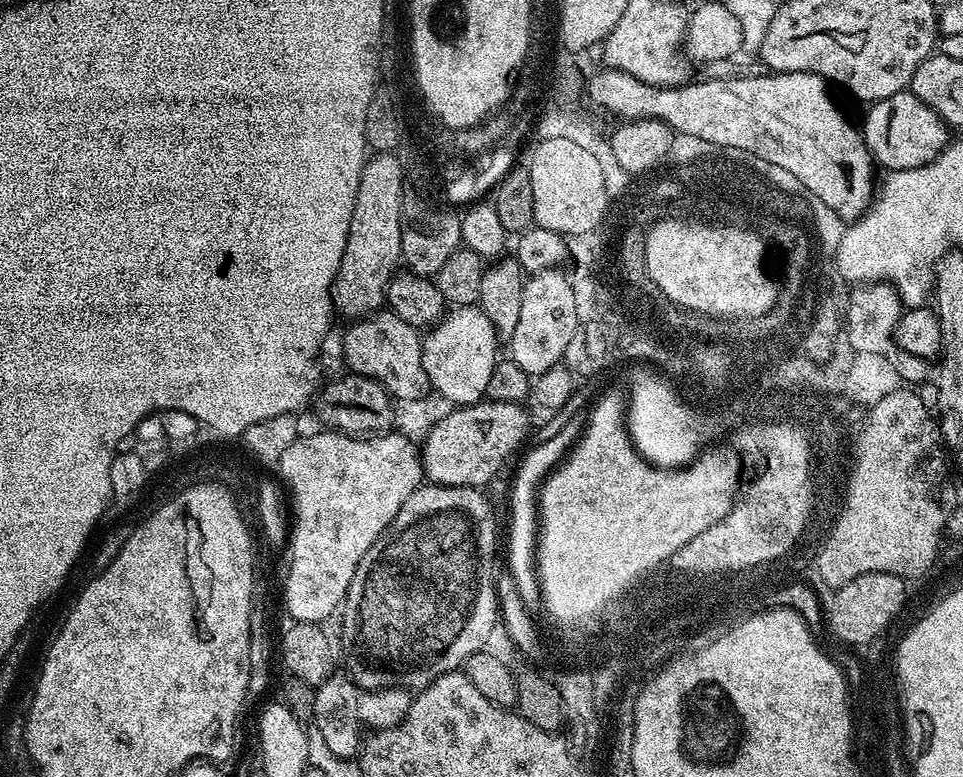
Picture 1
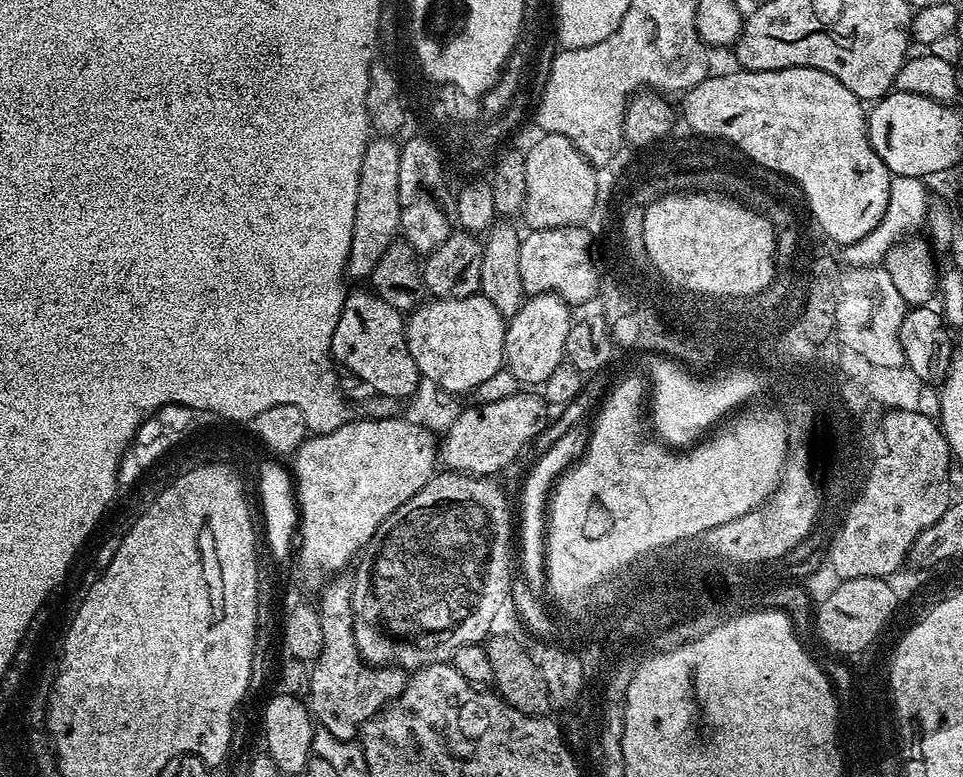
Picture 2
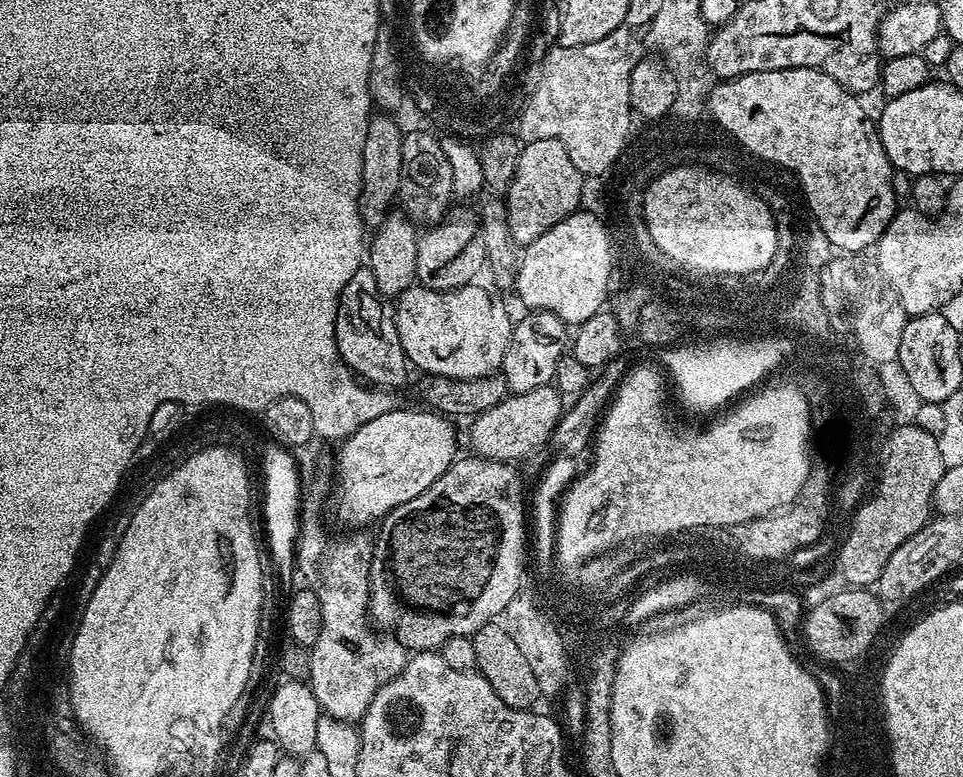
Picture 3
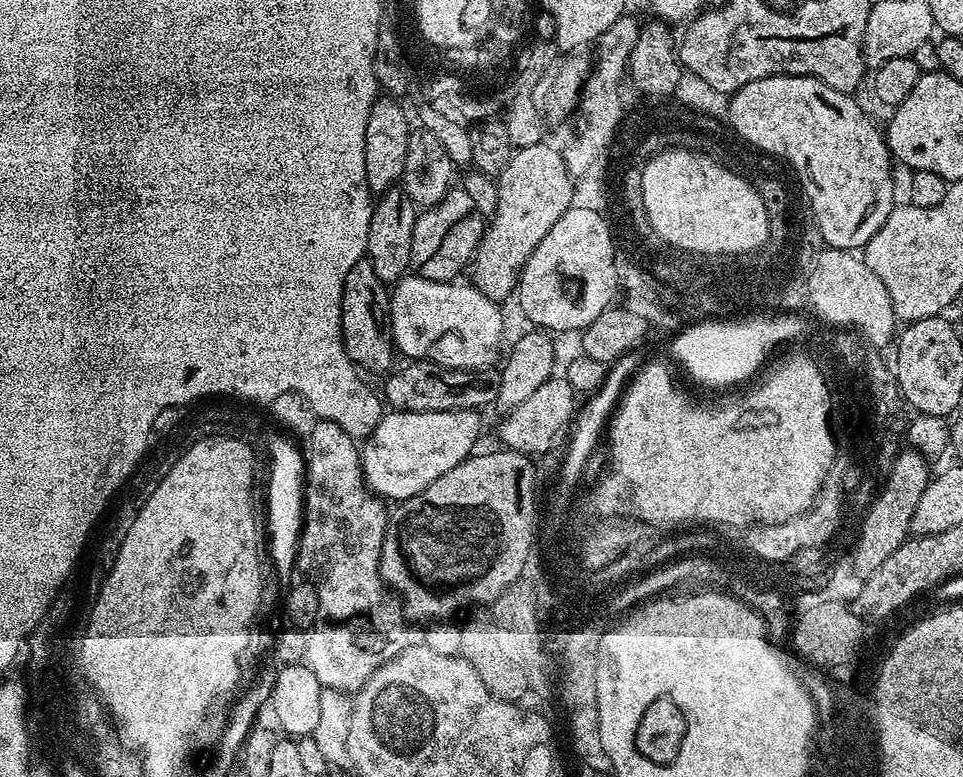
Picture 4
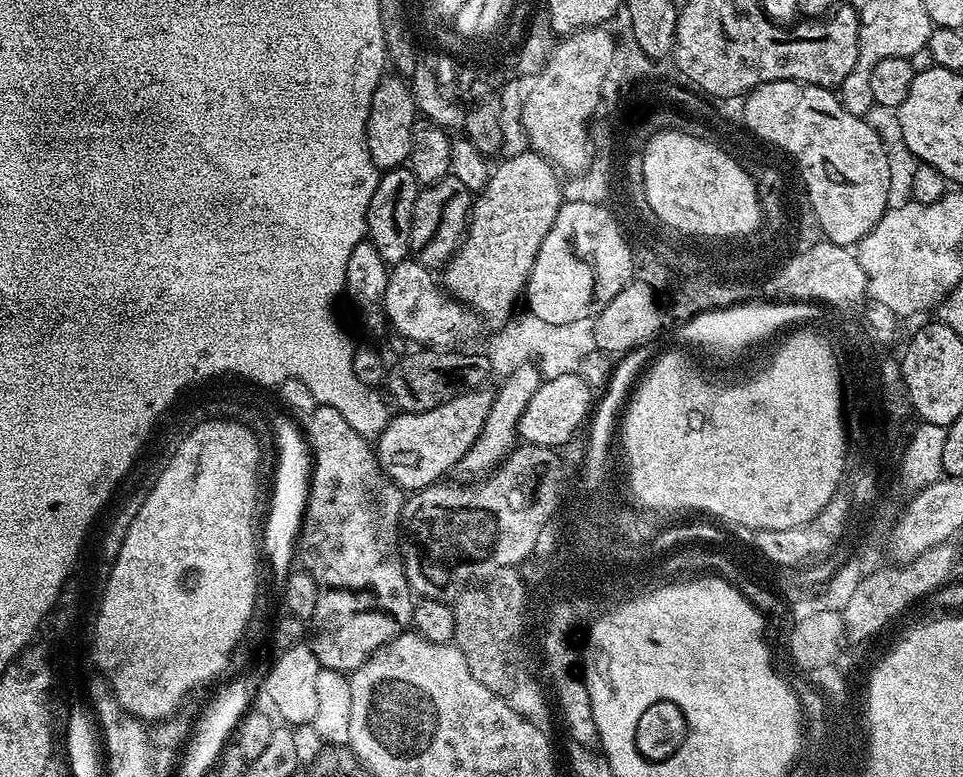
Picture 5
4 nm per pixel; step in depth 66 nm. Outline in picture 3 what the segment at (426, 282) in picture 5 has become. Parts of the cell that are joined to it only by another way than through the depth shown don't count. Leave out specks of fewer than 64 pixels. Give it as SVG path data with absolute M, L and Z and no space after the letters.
M471 282L462 288L456 288L450 291L432 291L423 285L416 284L408 288L403 294L397 297L394 311L395 325L398 326L399 341L402 343L403 352L406 354L409 363L424 371L425 375L450 377L452 380L469 380L470 378L482 378L488 376L492 372L499 372L504 366L504 355L506 354L506 346L512 337L512 329L514 327L514 316L508 313L508 308L496 296L491 296L484 288L479 288L479 283Z

